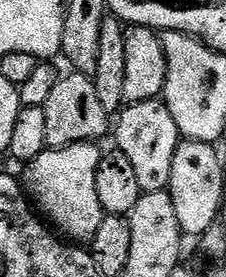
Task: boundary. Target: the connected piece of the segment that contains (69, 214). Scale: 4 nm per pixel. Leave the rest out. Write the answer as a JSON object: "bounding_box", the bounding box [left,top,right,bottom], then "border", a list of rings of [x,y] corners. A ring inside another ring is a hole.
{"bounding_box":[23,142,107,242],"border":[[[93,142],[50,148],[24,169],[23,187],[30,201],[58,233],[73,242],[92,240],[95,230],[99,230],[99,222],[103,222],[107,215],[99,202],[99,193],[95,190],[95,178],[103,155],[102,149],[97,148],[100,147]]]}

